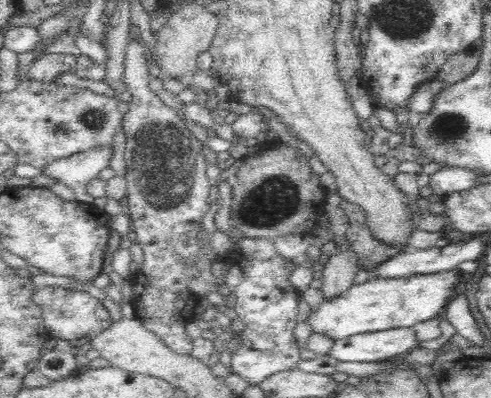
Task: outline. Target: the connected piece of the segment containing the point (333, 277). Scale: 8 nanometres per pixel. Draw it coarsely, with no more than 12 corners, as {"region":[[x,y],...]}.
{"region":[[348,241],[324,265],[323,298],[336,298],[354,285],[358,259]]}

